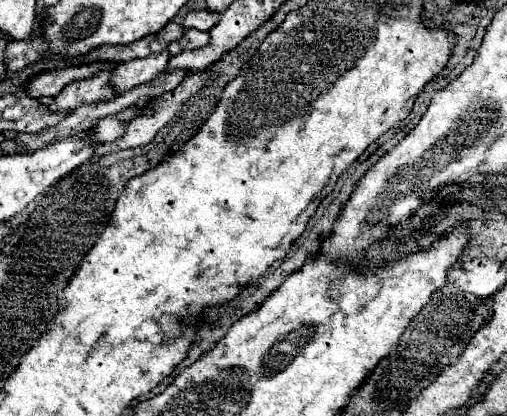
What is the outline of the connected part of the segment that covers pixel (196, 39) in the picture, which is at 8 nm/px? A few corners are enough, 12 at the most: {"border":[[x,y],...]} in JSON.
{"border":[[186,31],[168,45],[170,55],[198,49],[208,43],[208,33]]}

